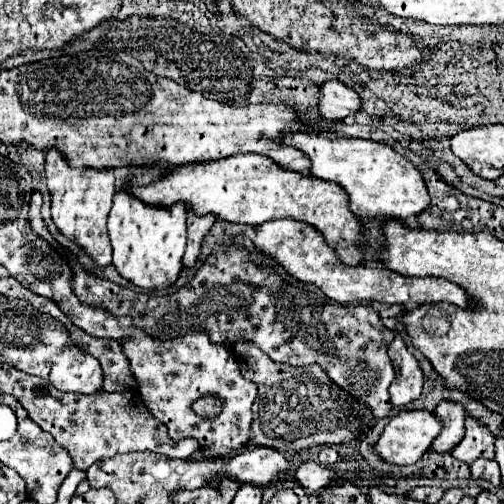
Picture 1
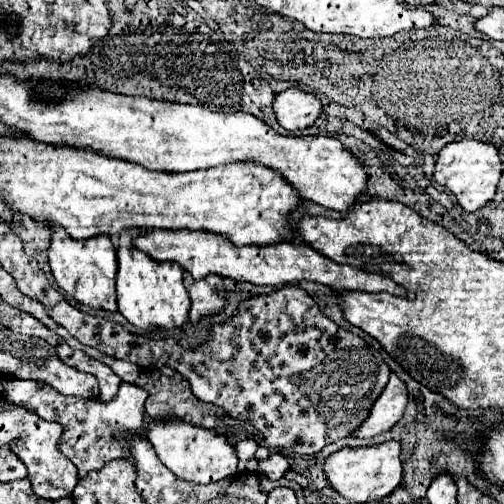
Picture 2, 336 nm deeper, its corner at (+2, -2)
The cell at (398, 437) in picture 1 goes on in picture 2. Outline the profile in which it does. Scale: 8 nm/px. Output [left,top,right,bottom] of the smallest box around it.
[323,441,403,503]

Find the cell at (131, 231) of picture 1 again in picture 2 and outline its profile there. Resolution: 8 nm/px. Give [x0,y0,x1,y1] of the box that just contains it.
[117,229,189,329]

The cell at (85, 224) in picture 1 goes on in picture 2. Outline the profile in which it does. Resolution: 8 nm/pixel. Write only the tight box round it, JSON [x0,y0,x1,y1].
[47,227,117,311]

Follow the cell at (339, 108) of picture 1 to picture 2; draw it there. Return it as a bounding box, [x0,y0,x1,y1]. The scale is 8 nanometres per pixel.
[273,89,323,131]

